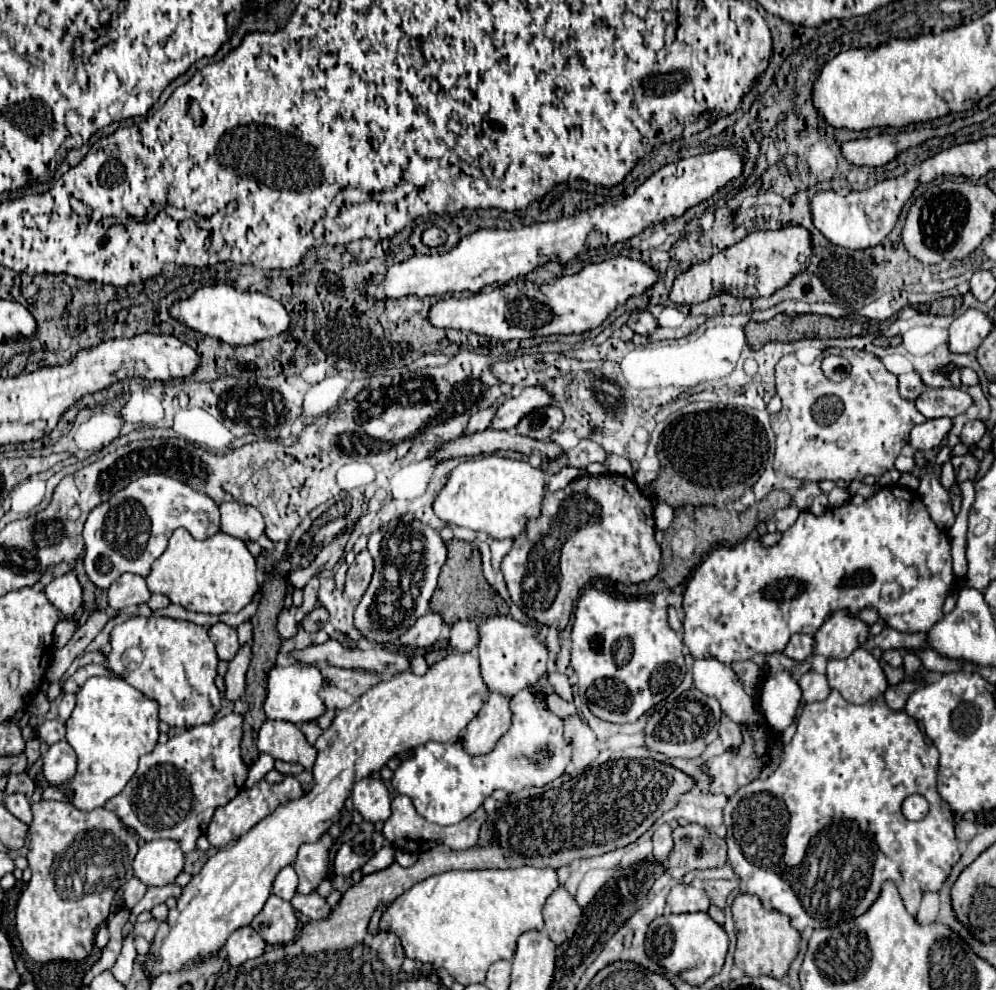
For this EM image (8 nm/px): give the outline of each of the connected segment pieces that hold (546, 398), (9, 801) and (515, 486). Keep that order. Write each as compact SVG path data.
M528 386L518 396L508 398L498 410L492 420L492 430L510 430L516 428L516 424L530 414L536 408L544 408L556 404L552 392L546 390L546 386Z
M10 794L10 796L6 796L4 806L6 806L18 820L30 824L30 820L32 820L32 810L30 810L30 800L28 800L26 796L22 796L22 794Z
M490 454L462 462L450 472L446 486L434 502L434 512L452 526L484 532L494 540L514 540L526 530L528 520L540 516L544 494L546 474L542 468L534 468L526 460Z

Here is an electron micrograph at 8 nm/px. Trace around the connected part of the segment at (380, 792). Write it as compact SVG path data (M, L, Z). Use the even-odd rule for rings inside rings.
M362 778L352 790L354 808L366 822L386 822L390 818L390 792L380 778Z

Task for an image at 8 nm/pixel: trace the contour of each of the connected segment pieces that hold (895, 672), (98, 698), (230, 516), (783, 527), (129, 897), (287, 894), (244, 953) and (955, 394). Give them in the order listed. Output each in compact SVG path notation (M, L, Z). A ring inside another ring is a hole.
M884 666L884 674L886 674L886 680L888 680L888 686L898 686L900 682L906 680L906 672L904 668L892 668L892 666Z
M116 676L88 678L76 698L76 708L66 722L66 740L78 756L78 770L66 788L46 788L42 800L62 800L82 810L94 810L122 792L136 772L140 756L158 744L158 704Z
M226 502L220 506L220 530L246 542L258 540L264 534L264 518L254 506Z
M788 506L788 508L784 508L782 512L776 512L776 514L774 514L774 520L776 520L778 530L780 530L780 532L786 532L786 530L796 522L798 514L800 514L800 510L798 510L796 506Z
M134 876L134 878L124 886L124 900L126 900L126 906L132 908L132 906L146 894L146 890L148 890L148 886L142 884L142 882Z
M286 866L278 872L274 886L272 886L272 892L276 896L280 896L282 900L292 900L292 896L296 894L296 886L298 886L298 876L292 866Z
M242 926L238 928L228 940L224 950L228 952L228 962L230 966L240 966L246 960L258 958L264 952L266 944L264 940L258 936L258 932L254 932L250 926Z
M926 388L916 400L916 408L926 418L954 418L964 414L972 404L970 394L960 388Z

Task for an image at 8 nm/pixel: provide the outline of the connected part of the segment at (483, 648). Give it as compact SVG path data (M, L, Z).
M510 616L490 618L480 626L480 642L478 642L480 674L488 692L512 698L520 690L534 686L538 682L538 678L546 672L548 650L544 642L536 640L536 634L538 634L536 628L520 624Z

